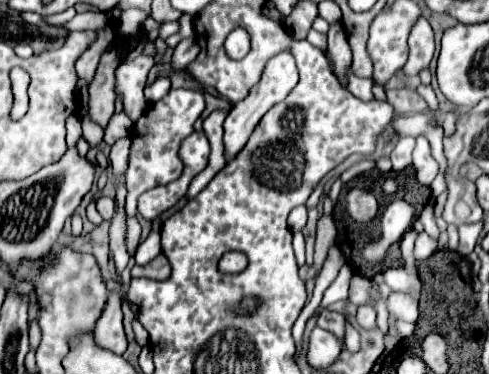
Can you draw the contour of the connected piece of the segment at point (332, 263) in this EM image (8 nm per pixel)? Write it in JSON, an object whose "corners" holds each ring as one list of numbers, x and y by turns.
{"corners":[[332,246,332,248,328,250,328,254,326,254,326,260,324,260,324,264,322,264,320,274,316,276,316,286,314,286,312,298,308,300,308,304,304,306,304,310,300,312,300,316,298,316,296,324,294,324,294,340,296,345,295,358,298,357,302,348,302,332,305,330,306,320,308,320,308,318,314,314,314,310,318,308,318,304,320,304,320,300,322,300,322,294,324,294,324,290,334,282,334,278,338,276,338,272,340,272,342,264,344,264,344,258,342,258,340,250,338,250,336,246]]}

